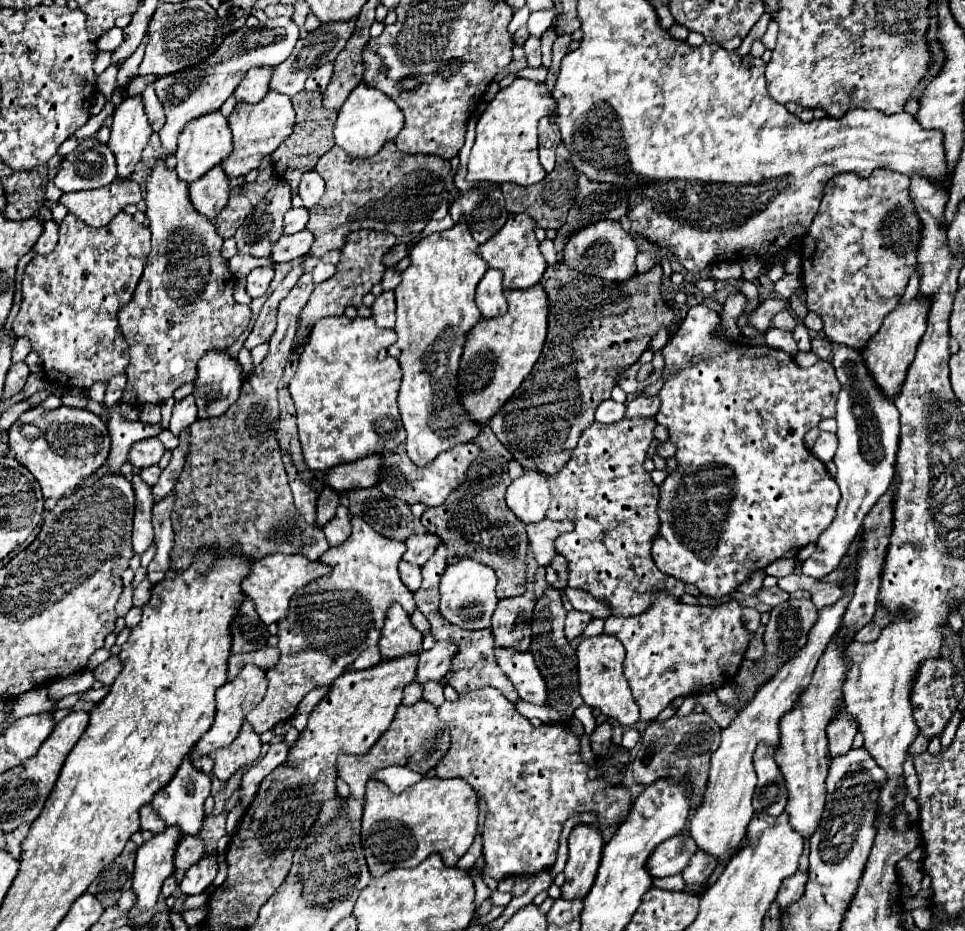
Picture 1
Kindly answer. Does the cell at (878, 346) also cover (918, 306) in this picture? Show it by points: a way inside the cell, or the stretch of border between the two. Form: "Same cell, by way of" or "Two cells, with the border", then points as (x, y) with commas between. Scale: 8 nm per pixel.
Same cell, by way of (894, 328)

